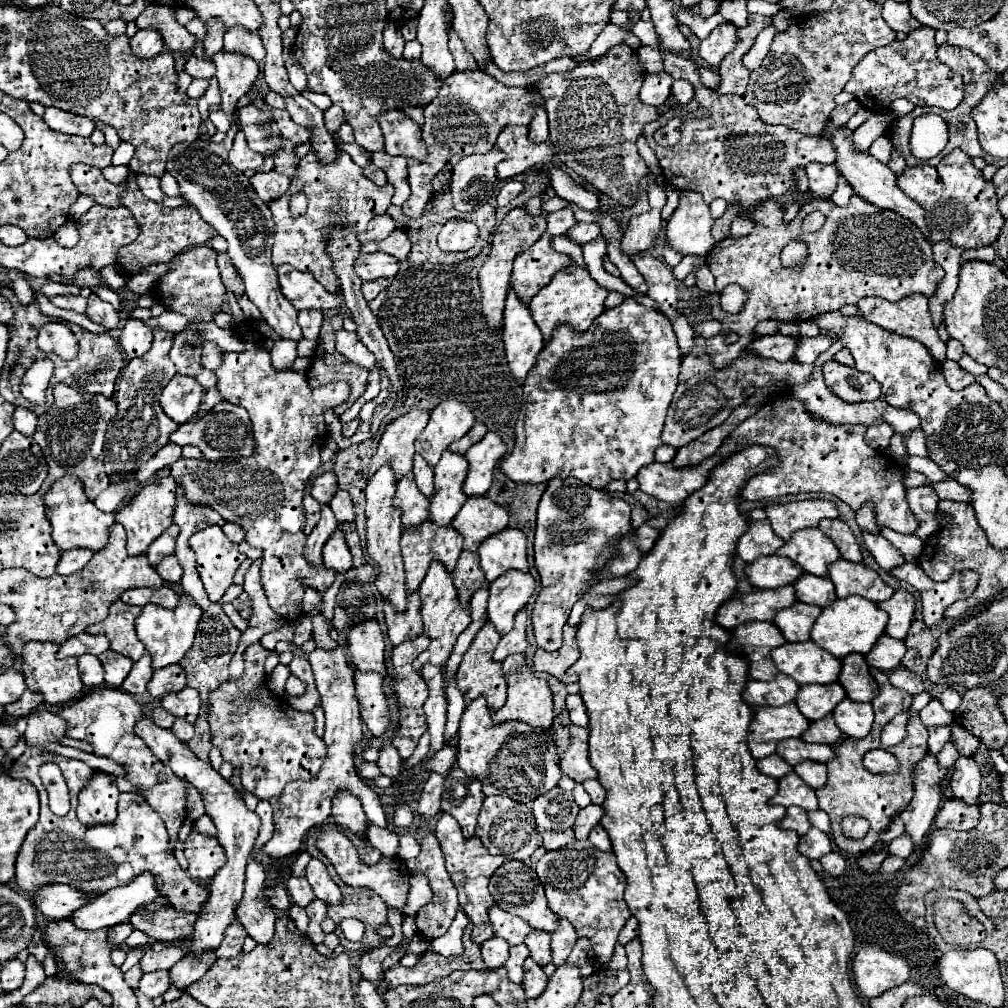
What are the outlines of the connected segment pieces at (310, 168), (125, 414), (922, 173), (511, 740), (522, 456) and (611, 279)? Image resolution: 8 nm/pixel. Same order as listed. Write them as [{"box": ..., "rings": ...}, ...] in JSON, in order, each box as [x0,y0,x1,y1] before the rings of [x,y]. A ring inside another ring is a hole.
[{"box":[270,150,392,294],"rings":[[[310,150],[302,160],[296,178],[290,182],[288,194],[270,202],[270,210],[274,214],[274,246],[272,246],[272,264],[286,262],[296,270],[310,272],[322,286],[332,292],[340,294],[340,282],[336,272],[332,272],[332,258],[326,250],[328,234],[336,228],[346,228],[358,232],[358,226],[364,226],[364,218],[368,218],[368,210],[388,208],[392,200],[392,186],[376,186],[370,178],[364,176],[364,170],[352,162],[352,158],[344,150],[336,150],[336,158],[328,164],[322,164],[316,158],[316,152]],[[296,192],[304,192],[308,196],[308,210],[302,216],[290,214],[290,198]]]},{"box":[104,330,178,506],"rings":[[[156,330],[154,342],[152,342],[152,348],[148,350],[148,354],[130,360],[120,374],[118,390],[114,396],[116,404],[118,404],[118,414],[108,424],[108,430],[106,430],[104,468],[110,478],[110,484],[128,484],[128,488],[130,488],[130,492],[126,492],[126,498],[122,500],[122,506],[130,504],[132,496],[138,490],[138,480],[134,476],[138,466],[148,462],[168,442],[170,432],[174,432],[178,428],[178,424],[172,422],[162,412],[160,402],[158,402],[160,390],[176,374],[174,364],[168,358],[170,346],[172,346],[172,334],[164,332],[164,330]]]},{"box":[898,150,1004,250],"rings":[[[962,150],[944,156],[936,166],[906,168],[898,182],[900,190],[926,210],[932,242],[948,240],[952,246],[968,250],[988,246],[998,238],[1004,218],[998,212],[996,188],[982,178],[982,172],[972,166],[972,160]]]},{"box":[456,698,562,804],"rings":[[[484,698],[472,700],[462,714],[456,764],[468,774],[468,778],[482,780],[482,792],[486,796],[506,794],[522,804],[552,790],[562,778],[552,734],[548,730],[536,730],[526,722],[494,724]]]},{"box":[500,298,680,490],"rings":[[[626,298],[620,306],[602,312],[596,318],[596,322],[586,332],[572,330],[570,326],[558,326],[554,330],[552,340],[538,354],[536,366],[532,366],[532,370],[528,372],[528,378],[524,382],[524,390],[526,390],[524,396],[526,396],[526,400],[524,400],[522,418],[516,422],[516,428],[514,428],[514,432],[516,432],[516,446],[502,460],[502,464],[500,464],[502,472],[510,480],[514,480],[514,482],[530,482],[530,484],[548,482],[552,478],[568,478],[568,476],[572,476],[572,478],[578,478],[584,484],[588,484],[592,488],[598,488],[598,490],[602,490],[612,478],[614,480],[630,480],[630,478],[634,478],[636,472],[642,466],[646,466],[646,464],[650,464],[654,460],[654,450],[662,444],[660,432],[662,432],[662,426],[664,426],[668,404],[670,404],[672,394],[674,394],[676,384],[678,384],[678,372],[680,372],[680,348],[678,348],[672,324],[658,310],[646,310],[646,306],[636,302],[636,298]]]},{"box":[582,236,636,296],"rings":[[[598,236],[598,238],[592,240],[592,242],[586,242],[586,244],[582,246],[582,252],[584,252],[584,264],[586,264],[588,272],[590,272],[590,276],[592,276],[600,286],[604,286],[606,290],[618,290],[618,292],[622,292],[622,294],[626,294],[626,296],[636,296],[634,290],[628,288],[628,286],[622,282],[622,278],[616,278],[616,276],[608,274],[608,272],[604,270],[604,258],[606,258],[606,254],[608,254],[608,240],[606,240],[604,236]]]}]

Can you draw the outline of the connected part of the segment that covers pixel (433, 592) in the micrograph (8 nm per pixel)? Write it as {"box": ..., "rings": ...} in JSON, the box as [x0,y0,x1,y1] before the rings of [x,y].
{"box":[414,562,470,670],"rings":[[[430,562],[430,568],[428,568],[428,574],[424,576],[420,588],[418,588],[418,594],[420,594],[420,600],[422,600],[422,620],[424,620],[424,634],[430,636],[430,646],[428,650],[424,650],[416,662],[414,662],[414,668],[420,670],[426,662],[432,662],[436,666],[444,666],[446,658],[450,656],[454,644],[456,644],[456,638],[458,634],[470,624],[470,604],[462,604],[458,600],[458,590],[452,582],[452,576],[450,572],[444,568],[444,564],[440,562]]]}

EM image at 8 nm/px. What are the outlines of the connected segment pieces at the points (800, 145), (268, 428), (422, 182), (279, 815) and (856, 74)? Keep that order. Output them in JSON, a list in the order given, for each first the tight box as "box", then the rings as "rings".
[{"box":[644,52,834,214],"rings":[[[664,52],[664,70],[674,78],[692,82],[696,90],[696,96],[688,106],[676,108],[682,112],[682,116],[696,110],[708,112],[708,116],[700,120],[682,118],[682,140],[672,148],[658,148],[658,144],[652,140],[654,130],[644,134],[648,146],[658,158],[662,176],[666,178],[668,186],[676,190],[700,192],[706,204],[710,204],[714,198],[724,198],[728,206],[736,202],[742,208],[740,214],[750,214],[766,200],[776,200],[786,190],[794,188],[796,168],[804,168],[810,162],[834,164],[834,146],[824,136],[804,136],[788,126],[768,126],[766,122],[760,122],[754,106],[750,108],[742,96],[720,96],[702,86],[696,64],[692,60]]]},{"box":[150,324,350,622],"rings":[[[236,324],[234,332],[245,343],[242,354],[224,352],[222,366],[216,370],[218,390],[224,400],[248,410],[254,434],[254,454],[248,458],[178,458],[174,464],[158,470],[150,480],[172,476],[182,488],[186,502],[208,506],[216,510],[226,522],[244,530],[250,546],[262,550],[262,586],[272,610],[286,622],[302,618],[304,588],[324,594],[336,578],[334,570],[326,566],[312,566],[306,562],[304,546],[304,506],[302,498],[314,474],[320,468],[320,451],[327,437],[322,412],[348,400],[350,386],[346,382],[332,382],[328,386],[310,388],[304,374],[292,370],[276,370],[270,362],[270,352],[264,350],[264,338],[254,324]]]},{"box":[402,70,544,218],"rings":[[[482,70],[454,72],[452,76],[448,76],[438,96],[424,108],[426,122],[422,126],[422,140],[428,148],[428,155],[423,162],[407,160],[411,194],[404,202],[402,212],[412,218],[422,214],[424,206],[432,197],[432,178],[438,174],[438,170],[448,162],[452,154],[468,156],[488,152],[496,144],[500,128],[510,124],[528,126],[532,122],[536,106],[544,108],[544,98],[540,98],[536,88],[508,88]]]},{"box":[264,646,387,858],"rings":[[[336,646],[334,650],[316,648],[314,652],[308,654],[308,662],[310,662],[314,678],[316,678],[316,688],[320,694],[322,708],[326,712],[324,742],[328,746],[328,754],[326,754],[324,766],[320,768],[316,778],[312,778],[310,782],[304,782],[304,780],[290,782],[280,796],[270,800],[270,804],[274,808],[274,834],[264,844],[264,852],[272,858],[282,858],[282,856],[298,852],[298,848],[301,848],[302,840],[310,832],[310,828],[322,824],[330,816],[332,798],[340,790],[350,790],[354,796],[358,796],[362,800],[368,821],[376,826],[387,828],[380,796],[360,780],[360,776],[356,774],[356,766],[352,762],[352,758],[356,756],[356,746],[362,740],[362,718],[360,718],[360,704],[356,698],[354,670],[350,668],[350,664],[346,660],[346,648],[344,646]]]},{"box":[844,26,962,112],"rings":[[[928,26],[912,30],[902,42],[894,40],[888,46],[868,52],[852,70],[852,78],[844,86],[846,92],[854,94],[858,102],[874,112],[884,112],[896,98],[906,98],[916,106],[938,106],[944,110],[954,110],[962,96],[962,78],[954,74],[946,64],[936,58],[934,30]]]}]

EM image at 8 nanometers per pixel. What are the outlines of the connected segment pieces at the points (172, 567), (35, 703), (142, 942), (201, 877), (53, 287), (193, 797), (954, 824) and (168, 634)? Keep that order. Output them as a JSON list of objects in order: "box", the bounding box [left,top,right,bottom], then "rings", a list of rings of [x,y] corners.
[{"box":[156,556,182,584],"rings":[[[176,556],[164,558],[164,560],[156,566],[156,570],[158,570],[158,574],[164,578],[164,582],[168,582],[168,584],[178,584],[180,578],[182,578],[182,566],[180,566],[180,562],[178,562]]]},{"box":[4,690,42,718],"rings":[[[26,690],[18,702],[4,706],[4,714],[6,714],[6,716],[10,716],[10,718],[28,716],[28,714],[30,714],[34,708],[38,708],[40,704],[42,704],[42,696],[40,696],[40,694],[36,694],[36,692]]]},{"box":[126,930,150,948],"rings":[[[134,930],[134,932],[130,934],[130,938],[126,940],[126,946],[136,948],[136,946],[146,946],[148,942],[150,942],[150,938],[148,938],[146,932],[142,932],[142,930]]]},{"box":[184,834,226,882],"rings":[[[190,834],[184,842],[184,854],[188,858],[188,874],[194,882],[206,882],[226,862],[224,848],[212,836]]]},{"box":[42,282,80,298],"rings":[[[44,282],[42,286],[42,294],[46,294],[48,298],[56,296],[56,294],[80,294],[80,288],[76,284],[58,284],[58,282]]]},{"box":[188,786,204,820],"rings":[[[190,786],[188,788],[188,818],[190,820],[196,820],[204,814],[204,804],[202,804],[202,798],[200,798],[200,792]]]},{"box":[936,798,980,830],"rings":[[[958,798],[944,800],[940,812],[936,814],[936,828],[952,828],[952,830],[970,830],[978,824],[980,818],[980,804],[966,806]]]},{"box":[136,596,202,668],"rings":[[[182,596],[180,604],[174,610],[166,610],[152,604],[146,604],[142,608],[140,616],[136,618],[136,634],[152,656],[152,668],[164,668],[184,658],[184,654],[192,648],[200,616],[202,616],[202,610],[188,596]]]}]

